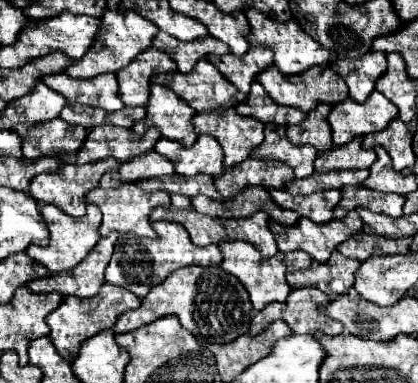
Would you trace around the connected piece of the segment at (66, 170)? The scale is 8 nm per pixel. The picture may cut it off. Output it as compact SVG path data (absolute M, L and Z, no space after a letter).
M107 158L103 162L95 164L85 164L85 166L73 166L65 164L59 174L39 174L31 180L31 196L43 204L53 204L61 208L69 216L83 216L85 214L85 192L93 190L99 186L99 180L105 172L113 172L119 168L119 162L113 158Z

